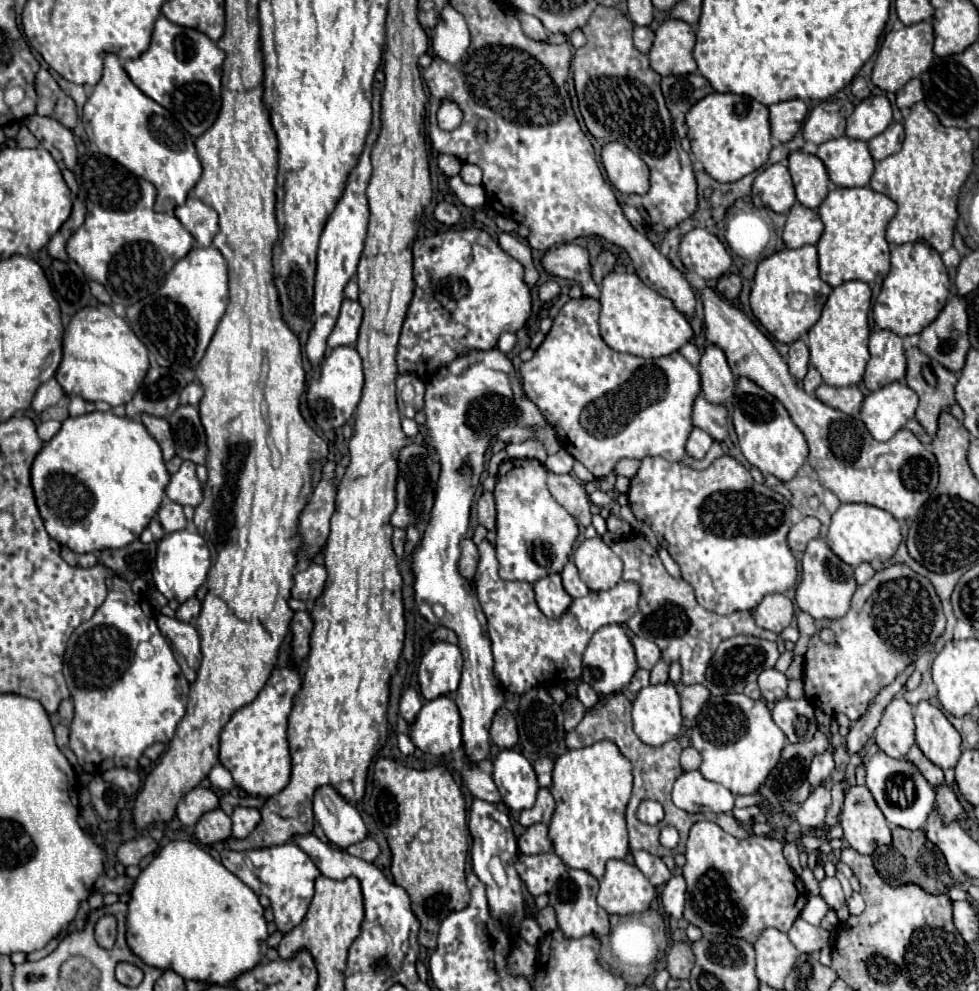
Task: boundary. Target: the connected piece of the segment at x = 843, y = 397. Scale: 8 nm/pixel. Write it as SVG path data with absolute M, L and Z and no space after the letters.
M820 385L816 389L816 397L822 403L826 403L826 405L830 405L830 407L846 413L846 415L852 415L852 417L858 415L862 399L864 399L864 395L858 387L838 389L838 387L830 387L830 385Z

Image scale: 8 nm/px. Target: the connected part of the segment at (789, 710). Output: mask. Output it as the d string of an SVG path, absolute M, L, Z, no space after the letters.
M792 699L778 701L776 707L772 709L774 723L784 731L784 735L788 737L790 743L800 743L802 741L802 737L798 737L798 733L796 733L796 719L798 717L800 717L798 703L792 701Z

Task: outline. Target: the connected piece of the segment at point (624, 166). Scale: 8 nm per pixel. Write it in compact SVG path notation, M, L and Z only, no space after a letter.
M610 141L602 147L602 165L608 173L608 181L624 195L644 195L650 187L646 163L634 155L624 143Z

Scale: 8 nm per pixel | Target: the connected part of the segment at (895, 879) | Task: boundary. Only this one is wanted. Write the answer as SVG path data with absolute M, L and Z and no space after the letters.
M894 827L892 829L892 845L886 853L878 855L874 859L874 867L876 871L880 873L880 877L898 887L902 883L916 883L920 885L924 891L928 893L944 893L948 891L952 885L956 885L954 877L950 875L950 869L944 861L944 855L940 853L940 849L936 845L932 845L926 837L924 837L924 831L922 829L916 829L916 831L908 831L908 829L900 829L900 827Z

